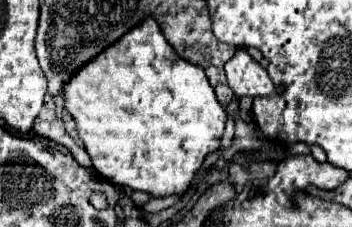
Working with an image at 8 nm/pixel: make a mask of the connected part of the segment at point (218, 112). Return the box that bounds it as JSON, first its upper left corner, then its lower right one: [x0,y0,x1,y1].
[62,18,226,196]

